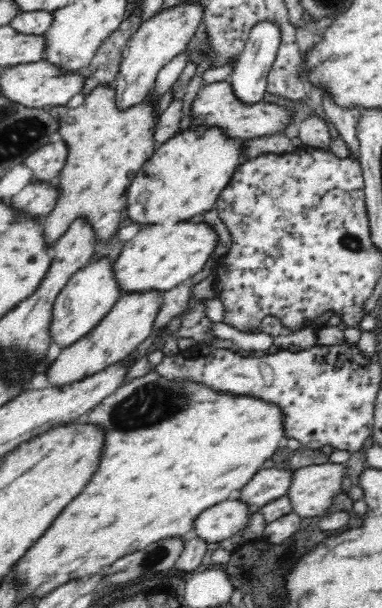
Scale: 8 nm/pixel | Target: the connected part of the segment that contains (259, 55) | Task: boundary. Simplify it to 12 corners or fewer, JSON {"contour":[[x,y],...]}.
{"contour":[[253,27],[228,77],[245,106],[262,102],[279,29]]}

